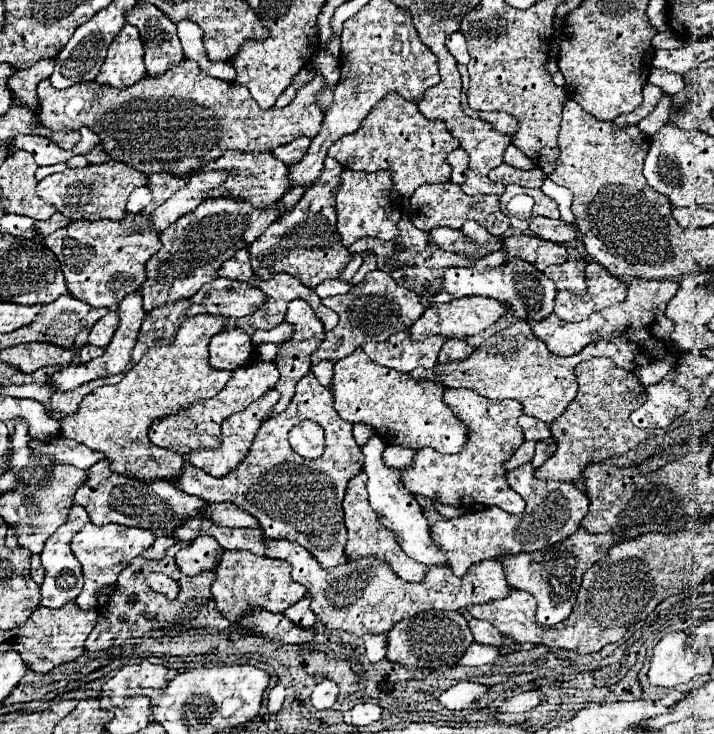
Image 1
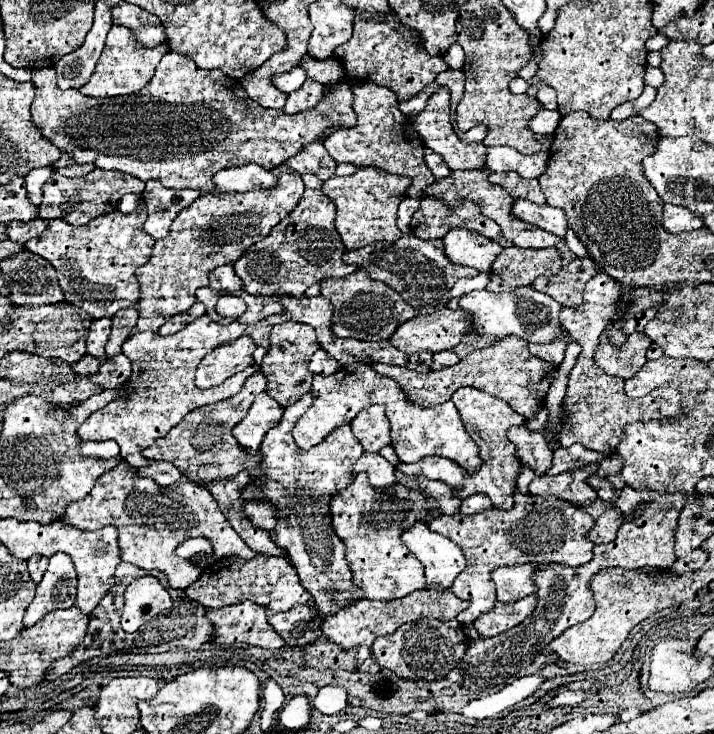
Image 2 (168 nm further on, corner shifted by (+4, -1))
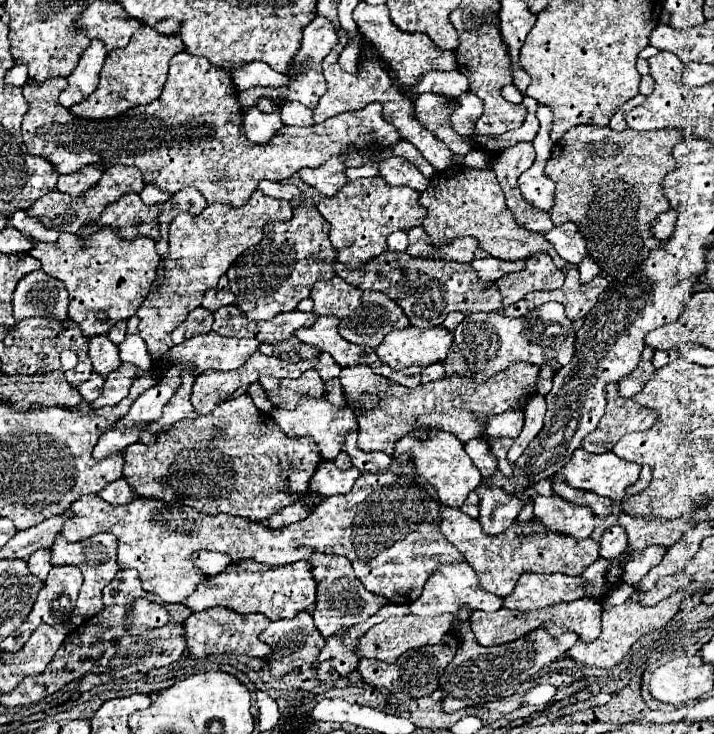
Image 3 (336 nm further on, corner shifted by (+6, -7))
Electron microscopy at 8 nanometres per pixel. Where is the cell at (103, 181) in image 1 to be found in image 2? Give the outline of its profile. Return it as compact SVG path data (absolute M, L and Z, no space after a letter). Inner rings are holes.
M95 168L93 172L89 172L83 178L65 178L59 176L57 172L43 184L43 202L39 206L39 218L45 220L55 220L55 218L65 218L69 224L73 226L83 226L89 220L113 212L117 210L117 204L121 200L121 196L125 196L127 192L141 192L139 188L143 188L145 182L135 180L135 176L125 174L125 172L115 172L115 170L99 170Z

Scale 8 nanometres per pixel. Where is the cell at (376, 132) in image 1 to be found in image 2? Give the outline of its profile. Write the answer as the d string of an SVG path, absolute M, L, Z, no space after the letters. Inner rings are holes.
M361 84L361 86L353 88L353 94L355 94L353 110L357 114L357 124L353 128L333 132L323 142L323 146L327 148L327 152L331 154L331 158L335 162L349 162L359 168L375 166L375 168L383 168L387 172L395 172L395 174L411 178L407 196L419 200L423 196L425 188L435 182L435 176L431 174L431 170L425 164L425 158L423 158L425 144L419 134L415 136L411 118L403 116L403 112L399 112L399 102L397 102L395 92L375 86L375 84Z

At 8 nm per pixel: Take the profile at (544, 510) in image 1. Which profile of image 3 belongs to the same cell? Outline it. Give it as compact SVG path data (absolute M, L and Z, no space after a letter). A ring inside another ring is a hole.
M441 506L441 534L465 556L469 566L475 570L481 588L501 598L509 596L517 584L517 578L525 572L541 572L541 574L567 574L579 576L599 558L599 542L573 540L563 534L547 532L539 522L515 522L509 530L499 536L485 536L481 524L459 508Z

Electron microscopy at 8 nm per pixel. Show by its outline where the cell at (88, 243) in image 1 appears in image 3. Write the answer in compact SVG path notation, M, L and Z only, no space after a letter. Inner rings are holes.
M101 228L85 240L63 232L55 244L35 244L29 254L41 262L43 272L65 284L69 292L69 318L81 326L81 332L87 338L107 334L113 324L127 320L137 312L161 260L151 238L129 242L119 238L111 228Z

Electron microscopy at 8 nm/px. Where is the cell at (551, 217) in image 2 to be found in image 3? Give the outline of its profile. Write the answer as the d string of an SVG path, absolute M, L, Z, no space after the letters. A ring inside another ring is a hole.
M565 222L551 232L545 234L545 238L553 244L557 254L571 264L581 264L581 260L587 256L587 242L577 230L573 222Z

